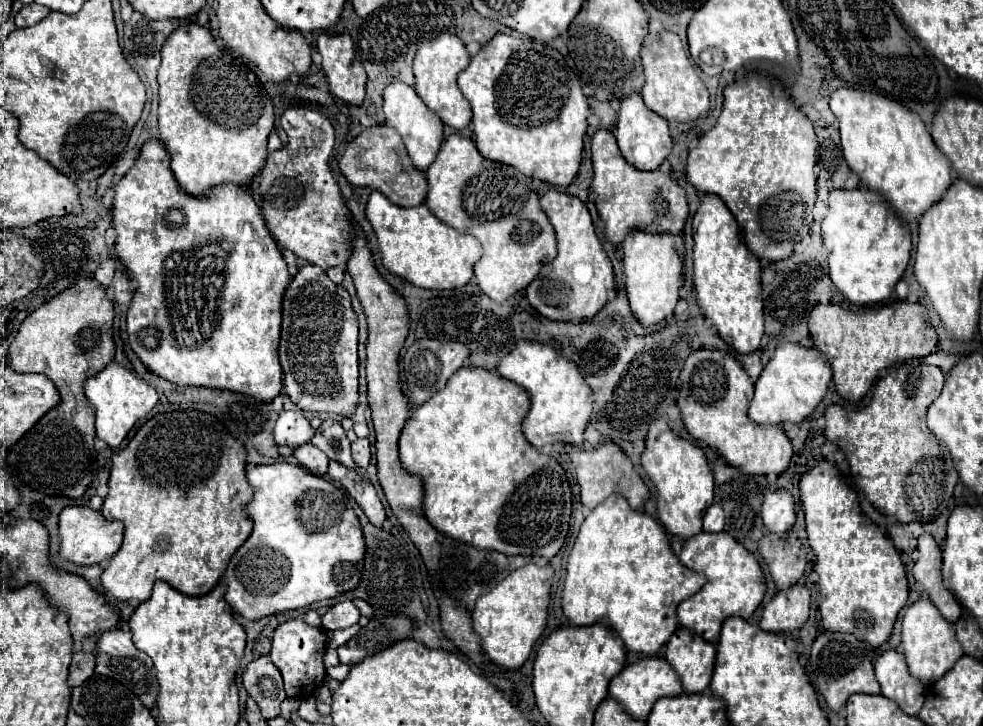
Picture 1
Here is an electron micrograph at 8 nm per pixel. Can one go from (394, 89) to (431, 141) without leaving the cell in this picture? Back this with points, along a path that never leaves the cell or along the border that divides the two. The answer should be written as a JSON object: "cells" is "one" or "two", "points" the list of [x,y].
{"cells":"one","points":[[412,117]]}

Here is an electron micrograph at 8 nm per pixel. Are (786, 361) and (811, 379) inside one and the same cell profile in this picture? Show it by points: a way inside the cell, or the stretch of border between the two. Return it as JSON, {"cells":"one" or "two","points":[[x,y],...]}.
{"cells":"one","points":[[815,376]]}

